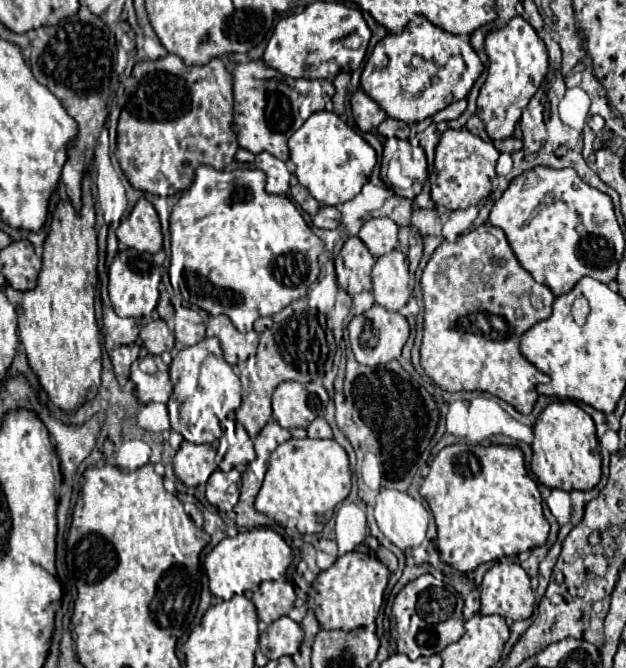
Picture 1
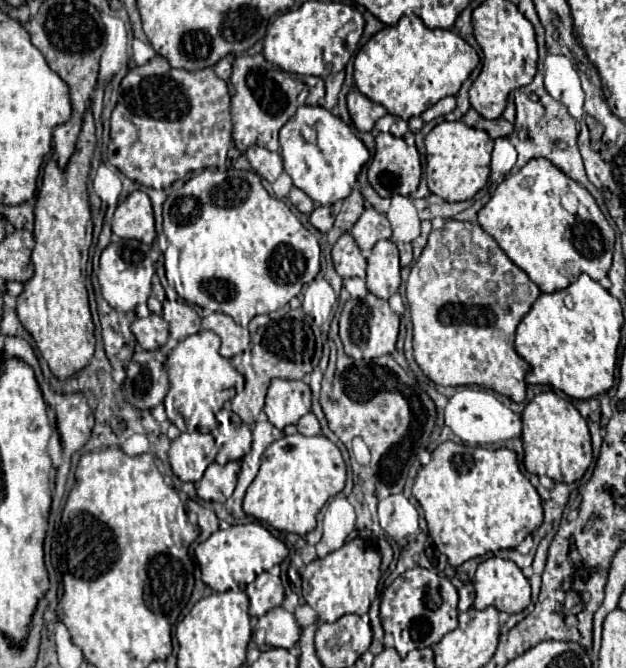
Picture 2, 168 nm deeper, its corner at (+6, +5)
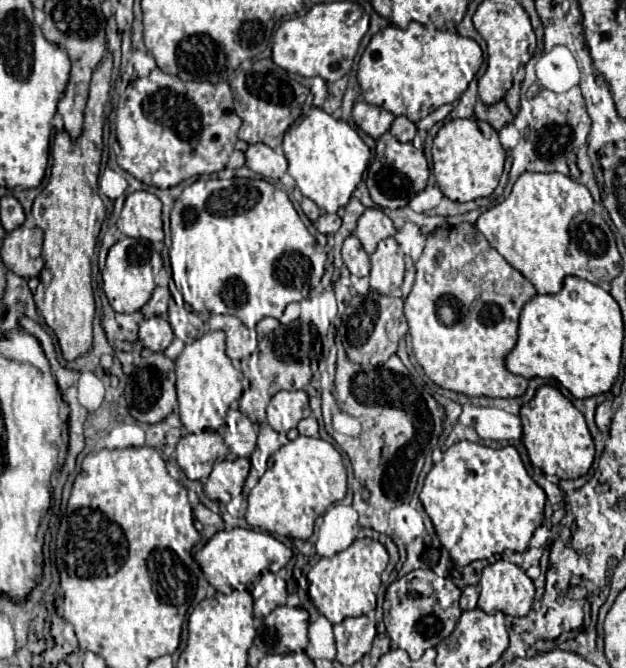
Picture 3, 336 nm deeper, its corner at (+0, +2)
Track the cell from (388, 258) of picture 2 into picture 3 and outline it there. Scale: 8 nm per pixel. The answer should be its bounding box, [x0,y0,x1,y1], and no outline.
[370,238,404,296]

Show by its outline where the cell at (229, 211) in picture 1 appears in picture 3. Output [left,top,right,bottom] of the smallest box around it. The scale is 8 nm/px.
[170,168,326,328]

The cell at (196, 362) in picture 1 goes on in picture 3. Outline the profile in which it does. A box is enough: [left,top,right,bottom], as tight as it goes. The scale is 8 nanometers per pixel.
[176,332,242,434]

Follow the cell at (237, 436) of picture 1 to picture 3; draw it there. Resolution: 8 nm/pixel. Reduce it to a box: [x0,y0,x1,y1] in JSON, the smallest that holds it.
[224,409,257,459]

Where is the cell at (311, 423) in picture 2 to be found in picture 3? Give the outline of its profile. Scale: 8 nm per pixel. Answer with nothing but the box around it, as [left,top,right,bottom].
[298,416,318,436]

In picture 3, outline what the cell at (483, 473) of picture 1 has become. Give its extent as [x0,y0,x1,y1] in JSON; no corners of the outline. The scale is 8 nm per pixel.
[420,442,546,566]

